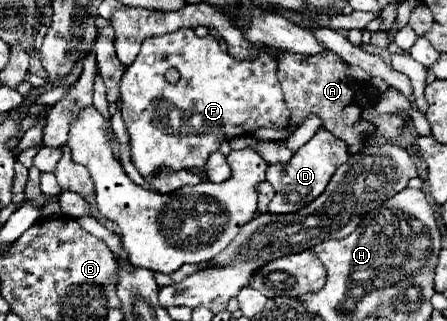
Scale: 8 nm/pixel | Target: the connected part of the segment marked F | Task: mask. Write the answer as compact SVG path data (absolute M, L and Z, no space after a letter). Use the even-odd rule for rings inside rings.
M188 28L144 40L140 54L122 76L120 92L120 112L130 134L132 162L142 176L150 176L162 166L170 170L202 170L208 154L218 150L222 140L230 140L240 134L252 134L260 126L284 128L290 116L290 110L284 102L284 92L276 78L276 60L268 52L260 52L254 60L238 60L228 54L214 36L208 34L198 38L194 30ZM168 68L178 68L180 80L176 84L166 80L164 74Z

